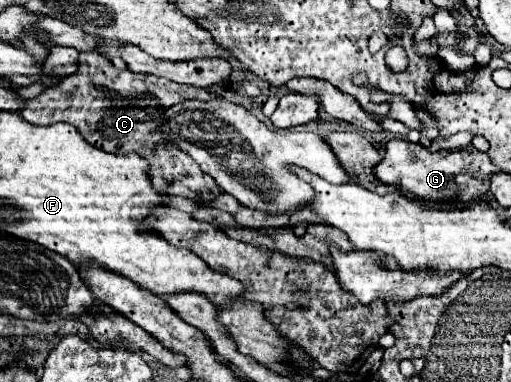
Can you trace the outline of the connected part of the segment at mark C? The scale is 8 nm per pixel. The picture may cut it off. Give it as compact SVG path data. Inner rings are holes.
M88 50L80 52L76 74L64 76L56 86L50 86L40 96L26 100L18 114L26 122L38 126L48 126L54 122L74 124L86 142L112 154L140 154L150 164L148 174L154 190L162 194L212 200L222 192L220 186L208 174L204 174L188 154L180 152L172 144L166 144L166 138L156 132L162 110L186 98L208 100L210 94L204 88L176 84L168 78L154 78L154 82L146 82L140 74L118 70L108 58Z

